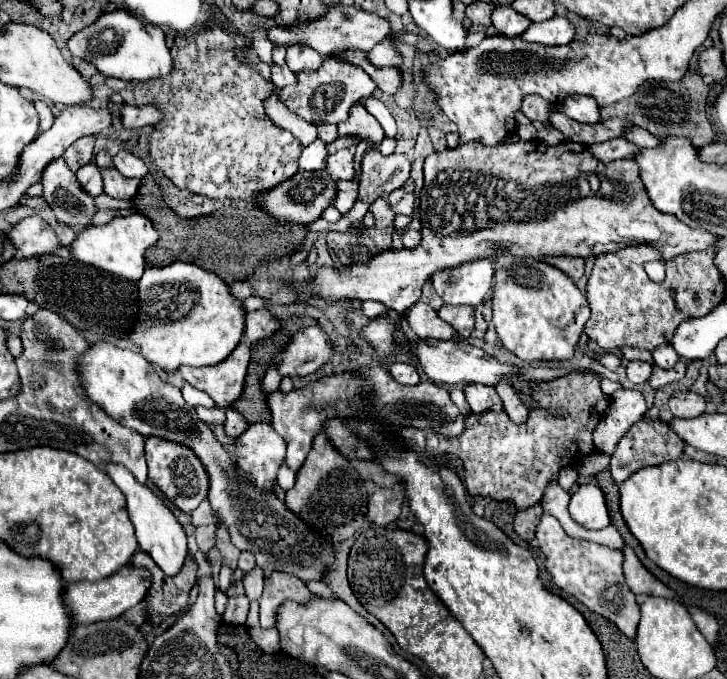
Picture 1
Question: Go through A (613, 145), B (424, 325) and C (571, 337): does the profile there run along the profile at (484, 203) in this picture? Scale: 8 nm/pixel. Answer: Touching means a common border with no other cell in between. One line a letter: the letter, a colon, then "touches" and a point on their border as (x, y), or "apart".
A: touches (602, 161)
B: touches (412, 305)
C: touches (515, 254)

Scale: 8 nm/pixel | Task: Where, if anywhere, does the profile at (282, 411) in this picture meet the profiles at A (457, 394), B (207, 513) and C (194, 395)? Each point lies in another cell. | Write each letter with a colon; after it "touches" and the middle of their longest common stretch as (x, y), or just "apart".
A: touches (455, 404)
B: apart
C: apart

